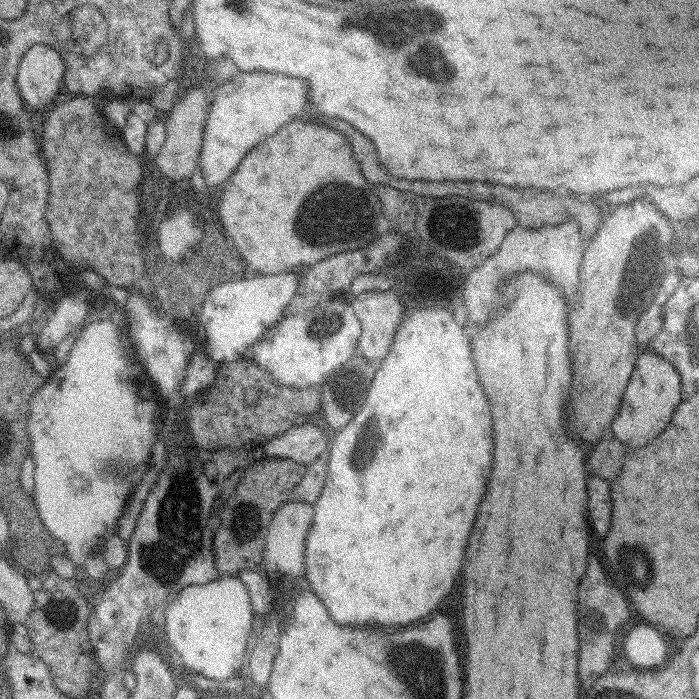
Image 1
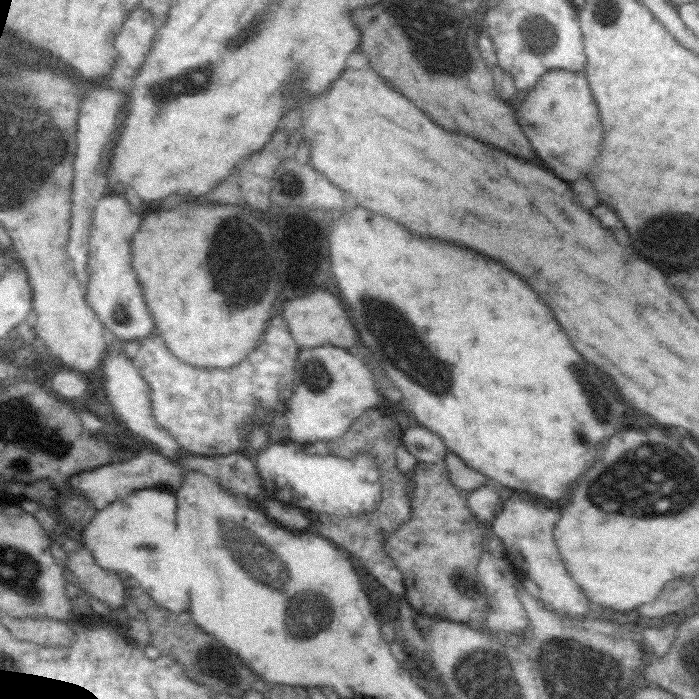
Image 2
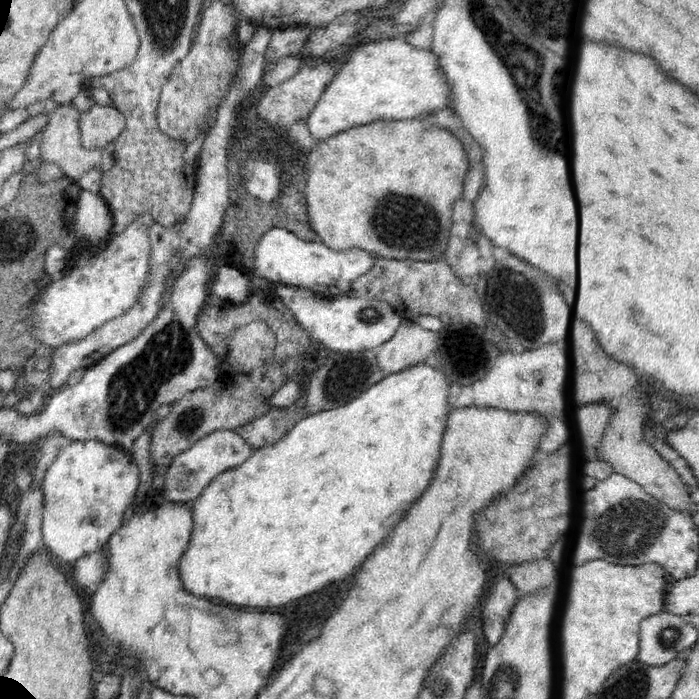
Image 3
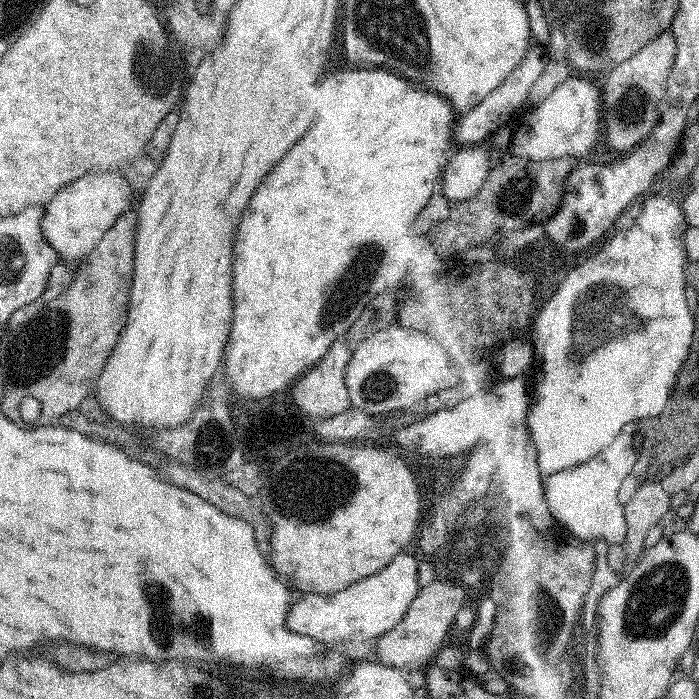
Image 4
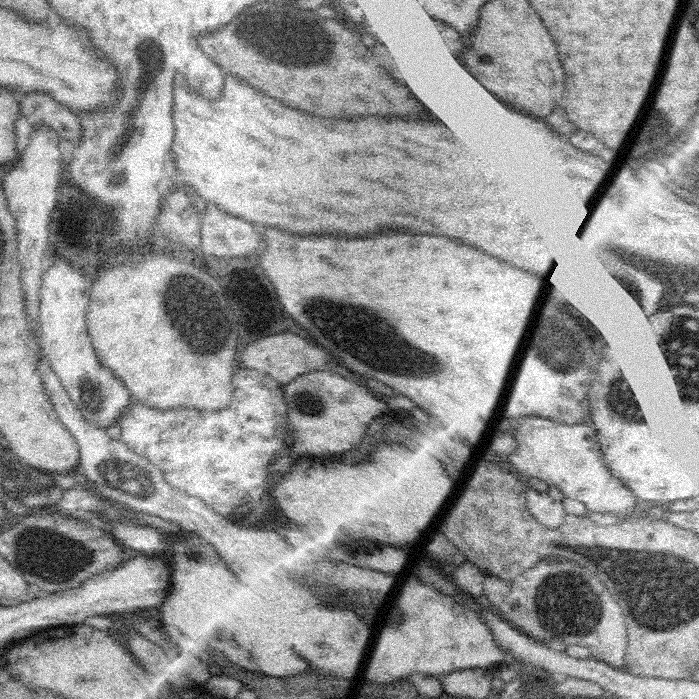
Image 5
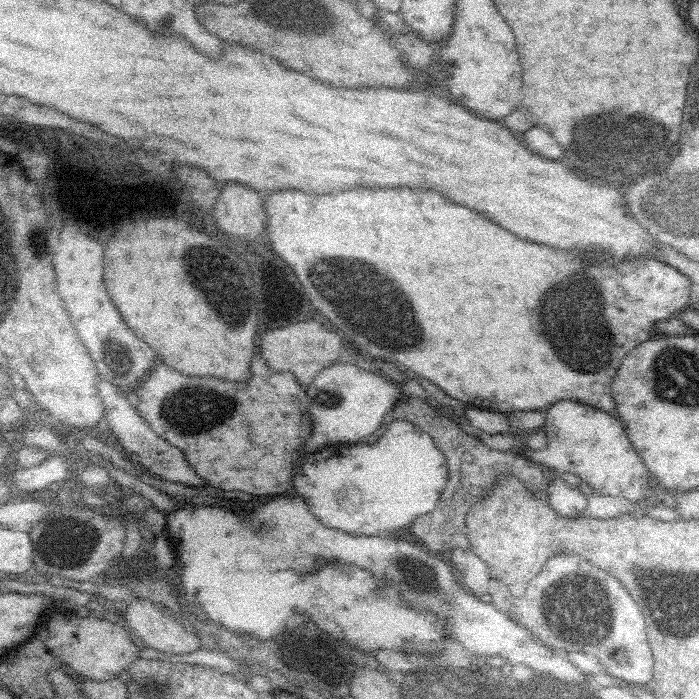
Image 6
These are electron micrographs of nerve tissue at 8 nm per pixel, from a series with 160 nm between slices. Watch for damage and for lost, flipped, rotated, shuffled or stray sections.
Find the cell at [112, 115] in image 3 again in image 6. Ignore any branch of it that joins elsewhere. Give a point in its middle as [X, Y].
[151, 623]

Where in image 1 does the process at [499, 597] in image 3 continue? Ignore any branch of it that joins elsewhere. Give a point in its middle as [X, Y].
[600, 509]

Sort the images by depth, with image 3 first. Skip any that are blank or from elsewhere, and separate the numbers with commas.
3, 1, 4, 2, 5, 6

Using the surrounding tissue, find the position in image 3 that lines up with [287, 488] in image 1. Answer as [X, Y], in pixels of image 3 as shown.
[231, 432]

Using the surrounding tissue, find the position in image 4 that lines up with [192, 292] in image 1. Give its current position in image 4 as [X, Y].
[485, 463]

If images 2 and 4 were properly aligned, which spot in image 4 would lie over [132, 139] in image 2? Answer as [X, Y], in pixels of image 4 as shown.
[210, 625]

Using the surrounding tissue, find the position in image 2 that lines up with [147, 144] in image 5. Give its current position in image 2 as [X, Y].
[243, 80]

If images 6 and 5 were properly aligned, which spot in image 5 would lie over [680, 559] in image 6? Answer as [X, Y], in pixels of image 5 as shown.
[661, 553]

